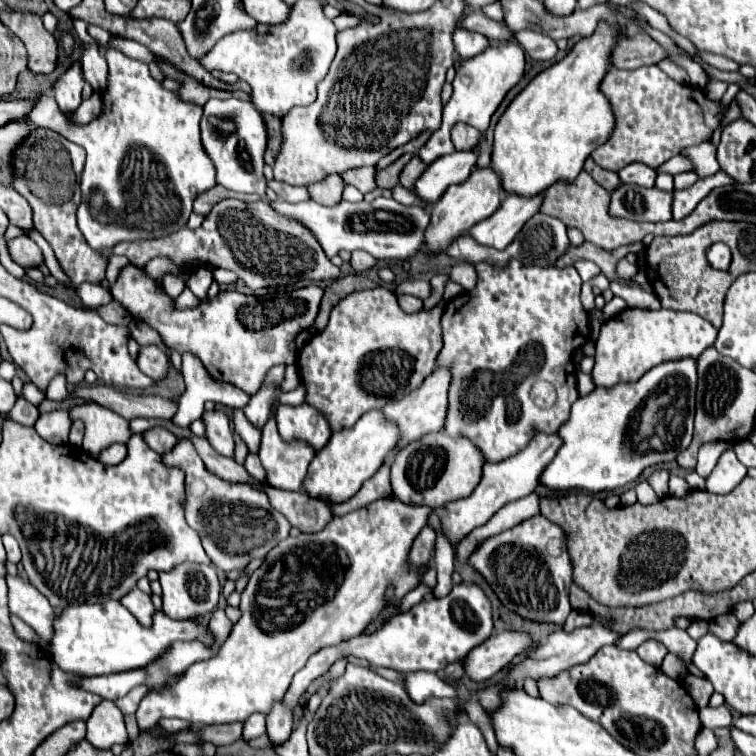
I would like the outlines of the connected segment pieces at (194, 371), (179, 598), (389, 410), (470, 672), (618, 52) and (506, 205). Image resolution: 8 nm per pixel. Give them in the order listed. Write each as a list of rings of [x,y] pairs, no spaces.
[[[182,354],[182,376],[186,390],[180,396],[178,412],[172,418],[178,428],[190,428],[190,424],[202,416],[202,406],[208,400],[224,406],[228,406],[230,400],[232,408],[244,408],[244,404],[250,402],[250,394],[240,388],[226,382],[216,382],[194,354]]]
[[[182,564],[170,572],[160,572],[160,584],[164,590],[162,612],[172,620],[194,620],[202,614],[214,612],[222,592],[216,568],[204,564]]]
[[[436,368],[424,382],[420,388],[416,388],[412,394],[408,394],[406,398],[388,404],[386,408],[382,408],[386,420],[392,420],[394,424],[398,424],[400,430],[400,440],[394,448],[394,452],[406,448],[408,444],[420,440],[426,434],[438,432],[442,430],[444,418],[446,418],[446,392],[448,392],[448,382],[450,382],[450,372],[446,372],[446,368]]]
[[[500,632],[490,636],[484,644],[472,648],[462,660],[464,672],[470,680],[482,682],[492,678],[504,666],[510,664],[514,656],[532,648],[536,642],[530,640],[528,634],[522,632]]]
[[[638,32],[634,38],[620,38],[610,54],[610,64],[614,68],[636,70],[640,66],[658,64],[662,58],[668,58],[664,48],[652,40],[648,34]]]
[[[504,196],[500,208],[490,218],[478,222],[468,234],[482,246],[504,250],[520,232],[522,224],[526,224],[528,216],[534,216],[540,202],[542,196],[538,196],[538,200],[522,200],[522,196]]]

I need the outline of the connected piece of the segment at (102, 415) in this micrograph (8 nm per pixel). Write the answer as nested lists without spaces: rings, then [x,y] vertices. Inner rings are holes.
[[[98,404],[75,406],[69,410],[69,416],[72,421],[84,420],[85,436],[81,448],[93,457],[97,457],[102,448],[108,448],[114,442],[126,444],[132,436],[126,418]]]

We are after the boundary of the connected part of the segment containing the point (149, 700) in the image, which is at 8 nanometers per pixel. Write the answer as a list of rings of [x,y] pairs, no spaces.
[[[388,496],[388,498],[376,500],[376,502],[360,508],[360,510],[354,510],[354,512],[350,512],[350,514],[346,514],[346,516],[334,518],[324,530],[320,530],[320,532],[316,532],[316,534],[300,534],[298,538],[292,538],[292,536],[290,536],[290,538],[282,540],[278,546],[274,546],[274,548],[266,554],[266,558],[262,560],[262,564],[258,566],[258,570],[252,572],[252,576],[250,576],[250,580],[248,580],[248,584],[246,584],[246,588],[244,588],[244,592],[242,592],[242,600],[240,600],[240,612],[242,612],[242,616],[240,616],[240,620],[234,624],[234,628],[232,628],[228,640],[222,644],[218,656],[212,658],[212,660],[204,660],[204,662],[196,662],[196,664],[188,666],[186,672],[180,676],[180,680],[174,682],[170,688],[164,688],[162,692],[160,692],[160,690],[158,690],[158,692],[156,692],[156,690],[148,692],[148,694],[142,698],[142,702],[140,702],[138,710],[136,710],[138,728],[140,728],[140,730],[154,728],[154,714],[156,714],[158,718],[190,720],[194,726],[196,726],[196,724],[244,722],[244,720],[246,720],[248,716],[252,716],[254,712],[268,714],[268,712],[272,710],[274,702],[280,702],[280,700],[284,698],[284,694],[286,694],[286,690],[288,690],[288,686],[290,686],[290,682],[292,682],[292,676],[294,676],[298,670],[304,668],[306,660],[308,660],[314,652],[318,652],[318,650],[322,650],[322,648],[326,648],[326,646],[336,646],[336,644],[340,644],[342,640],[348,640],[348,638],[352,638],[352,636],[362,634],[362,628],[366,628],[366,624],[374,618],[374,612],[380,612],[380,610],[382,610],[382,606],[384,606],[384,590],[388,588],[388,584],[394,584],[394,586],[396,586],[396,596],[408,594],[408,592],[418,584],[418,574],[412,572],[412,570],[406,566],[406,560],[408,560],[410,544],[414,542],[414,536],[418,536],[418,532],[420,532],[422,526],[426,524],[426,518],[428,518],[430,512],[432,512],[432,510],[426,508],[426,506],[402,504],[400,500],[394,500],[394,496]]]

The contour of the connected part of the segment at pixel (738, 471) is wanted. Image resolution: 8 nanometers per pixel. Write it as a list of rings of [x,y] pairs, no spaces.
[[[728,446],[712,474],[706,478],[706,490],[712,494],[728,494],[744,476],[746,466],[738,460],[734,446]]]

